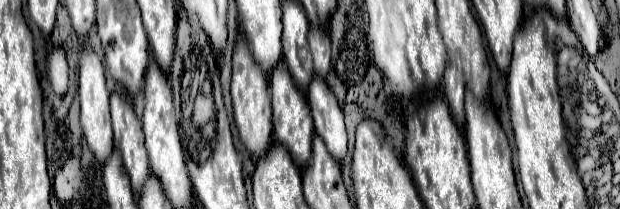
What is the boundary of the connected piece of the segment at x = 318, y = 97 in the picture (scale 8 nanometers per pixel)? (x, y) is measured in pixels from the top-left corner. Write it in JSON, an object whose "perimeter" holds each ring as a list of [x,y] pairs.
{"perimeter":[[[321,75],[313,77],[307,91],[307,101],[313,113],[315,133],[323,137],[325,145],[329,147],[329,153],[341,161],[347,153],[347,133],[343,123],[343,111],[337,97],[333,95],[333,91],[329,89],[329,85]]]}

